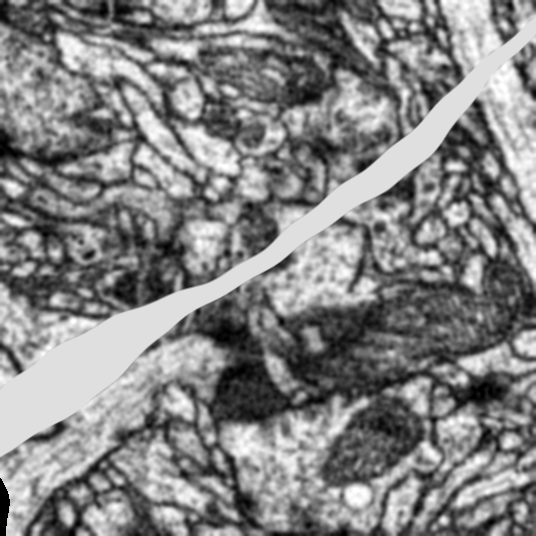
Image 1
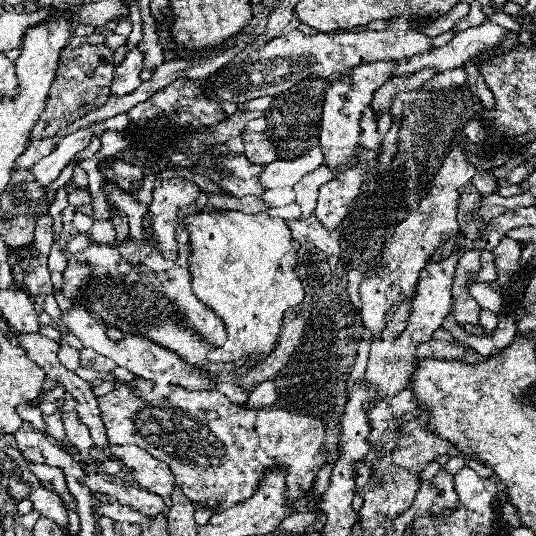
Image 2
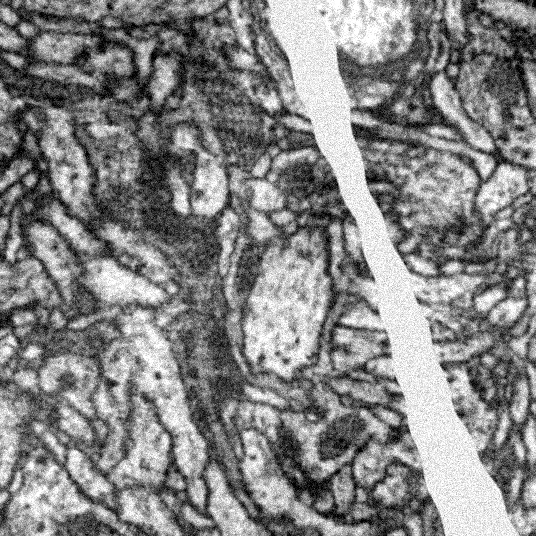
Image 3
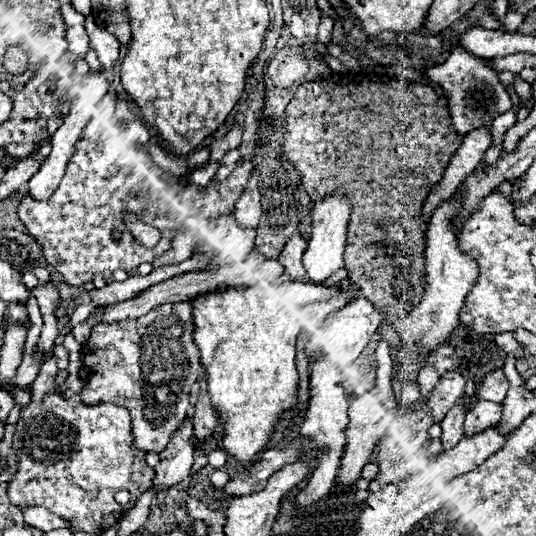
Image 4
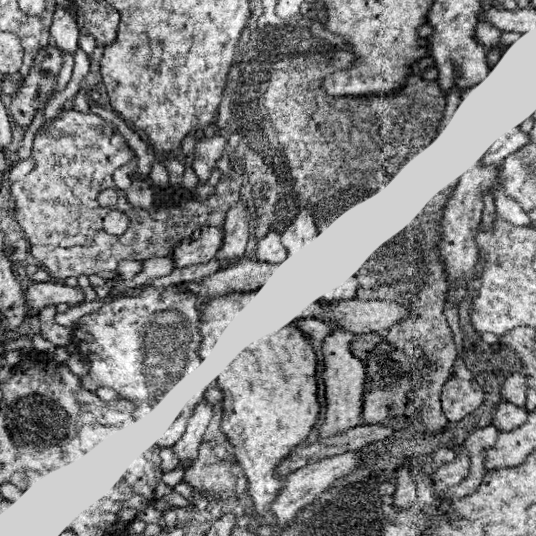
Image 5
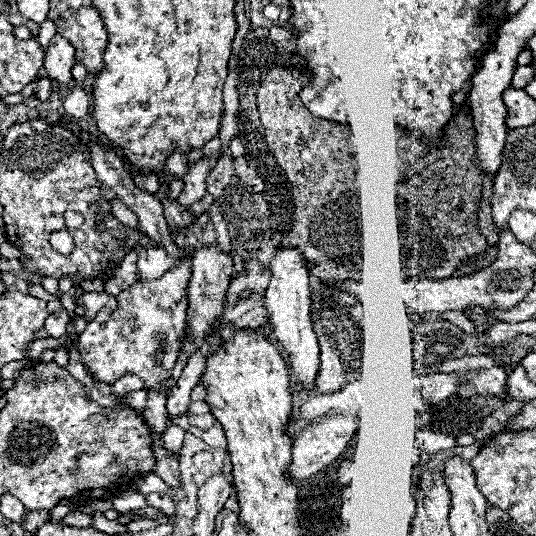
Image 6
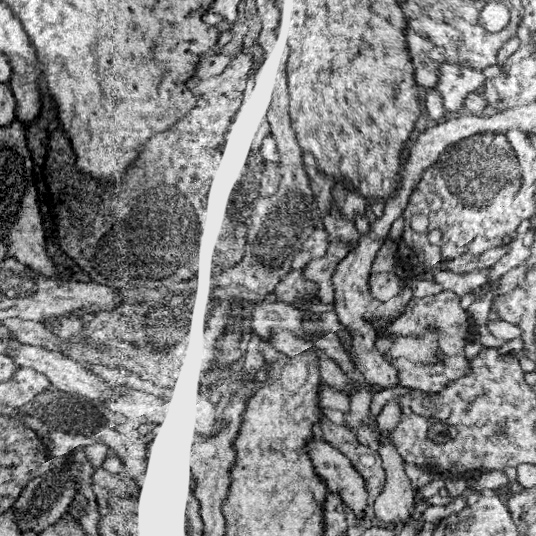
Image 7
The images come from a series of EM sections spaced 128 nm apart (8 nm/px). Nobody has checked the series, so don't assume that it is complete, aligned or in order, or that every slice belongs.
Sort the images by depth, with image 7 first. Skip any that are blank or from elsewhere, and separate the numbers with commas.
7, 6, 5, 4, 3, 2, 1

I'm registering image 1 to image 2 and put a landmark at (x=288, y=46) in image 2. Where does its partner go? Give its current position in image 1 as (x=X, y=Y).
(x=229, y=37)

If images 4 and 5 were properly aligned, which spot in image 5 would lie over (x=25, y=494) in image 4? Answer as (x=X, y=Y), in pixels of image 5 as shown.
(x=11, y=478)

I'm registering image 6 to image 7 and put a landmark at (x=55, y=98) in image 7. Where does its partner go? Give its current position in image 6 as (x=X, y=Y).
(x=470, y=97)

